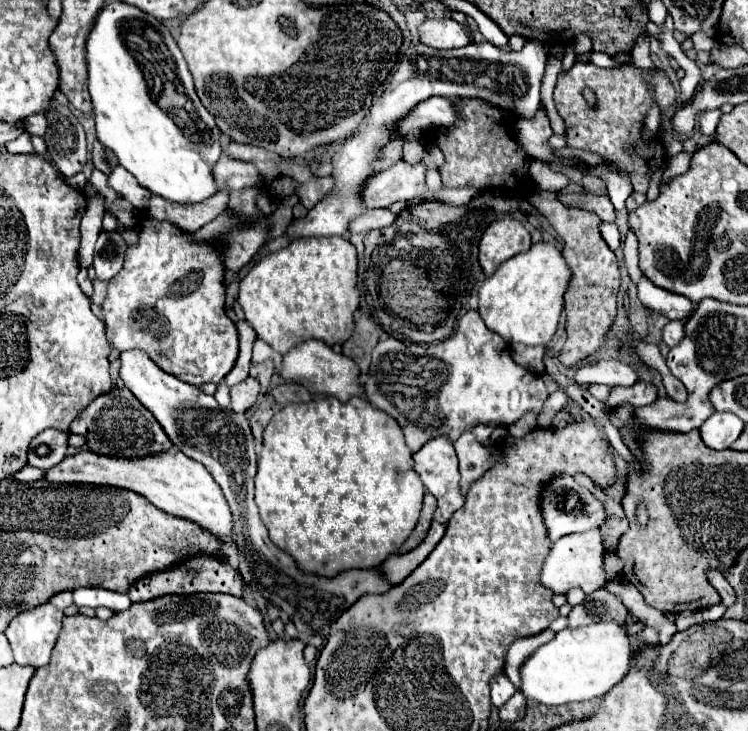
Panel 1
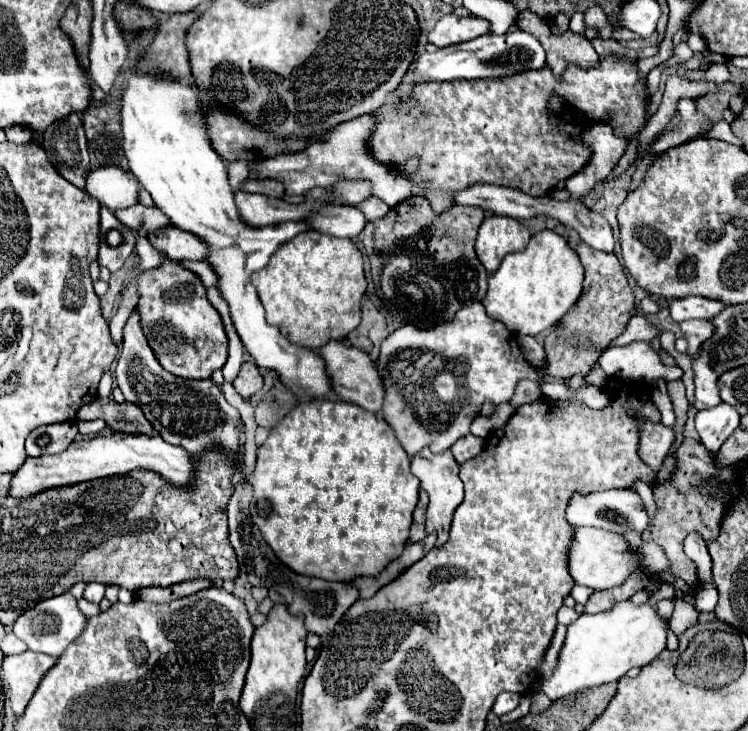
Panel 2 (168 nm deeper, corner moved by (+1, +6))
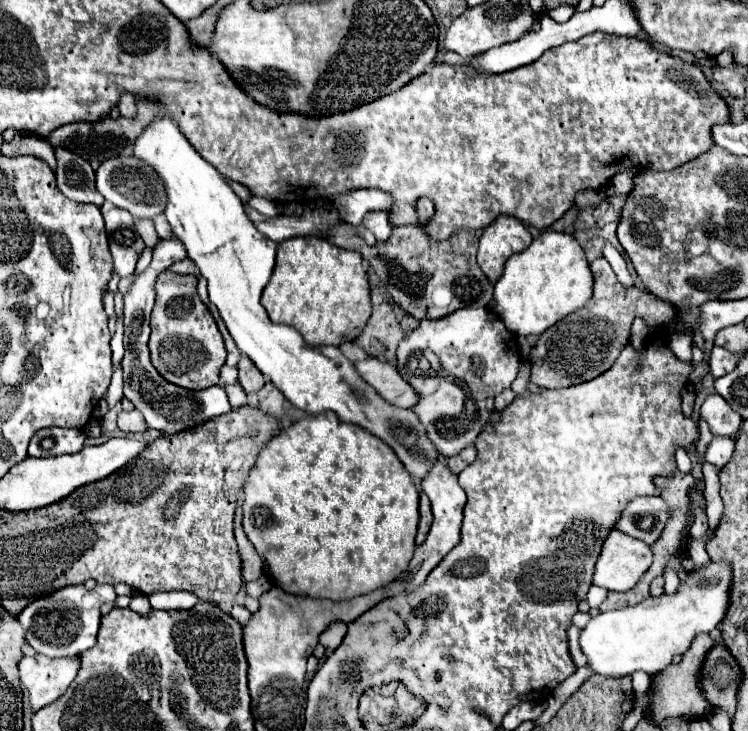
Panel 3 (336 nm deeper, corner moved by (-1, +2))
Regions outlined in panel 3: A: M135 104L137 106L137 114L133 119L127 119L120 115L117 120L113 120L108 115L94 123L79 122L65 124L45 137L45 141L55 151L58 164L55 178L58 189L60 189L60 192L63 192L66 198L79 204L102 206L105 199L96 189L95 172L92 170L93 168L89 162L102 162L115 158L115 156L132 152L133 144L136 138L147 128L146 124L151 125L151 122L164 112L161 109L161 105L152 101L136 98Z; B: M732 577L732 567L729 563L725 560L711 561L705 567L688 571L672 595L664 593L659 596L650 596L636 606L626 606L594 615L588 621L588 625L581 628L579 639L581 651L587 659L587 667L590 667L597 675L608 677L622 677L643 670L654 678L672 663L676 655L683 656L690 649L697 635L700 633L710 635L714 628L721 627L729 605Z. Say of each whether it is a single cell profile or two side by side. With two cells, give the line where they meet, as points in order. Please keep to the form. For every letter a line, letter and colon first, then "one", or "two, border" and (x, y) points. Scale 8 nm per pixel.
A: two, border (54, 150), (57, 147), (67, 148), (82, 156), (88, 162)
B: one

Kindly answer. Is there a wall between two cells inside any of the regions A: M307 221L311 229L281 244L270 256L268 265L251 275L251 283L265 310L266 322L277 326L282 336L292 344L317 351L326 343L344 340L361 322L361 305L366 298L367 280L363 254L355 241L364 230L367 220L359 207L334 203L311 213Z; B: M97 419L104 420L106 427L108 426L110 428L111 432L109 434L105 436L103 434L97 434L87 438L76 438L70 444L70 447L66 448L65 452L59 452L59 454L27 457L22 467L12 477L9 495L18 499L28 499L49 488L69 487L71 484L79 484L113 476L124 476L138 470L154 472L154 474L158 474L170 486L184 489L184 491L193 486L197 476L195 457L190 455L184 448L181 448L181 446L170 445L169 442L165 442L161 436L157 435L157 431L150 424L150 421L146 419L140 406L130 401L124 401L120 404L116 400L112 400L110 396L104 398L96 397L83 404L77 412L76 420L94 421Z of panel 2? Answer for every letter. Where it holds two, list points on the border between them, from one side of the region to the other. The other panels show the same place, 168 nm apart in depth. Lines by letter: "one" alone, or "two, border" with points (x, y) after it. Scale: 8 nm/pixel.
A: two, border (311, 229), (338, 237), (350, 237), (355, 240)
B: two, border (110, 432), (133, 433), (156, 435)

